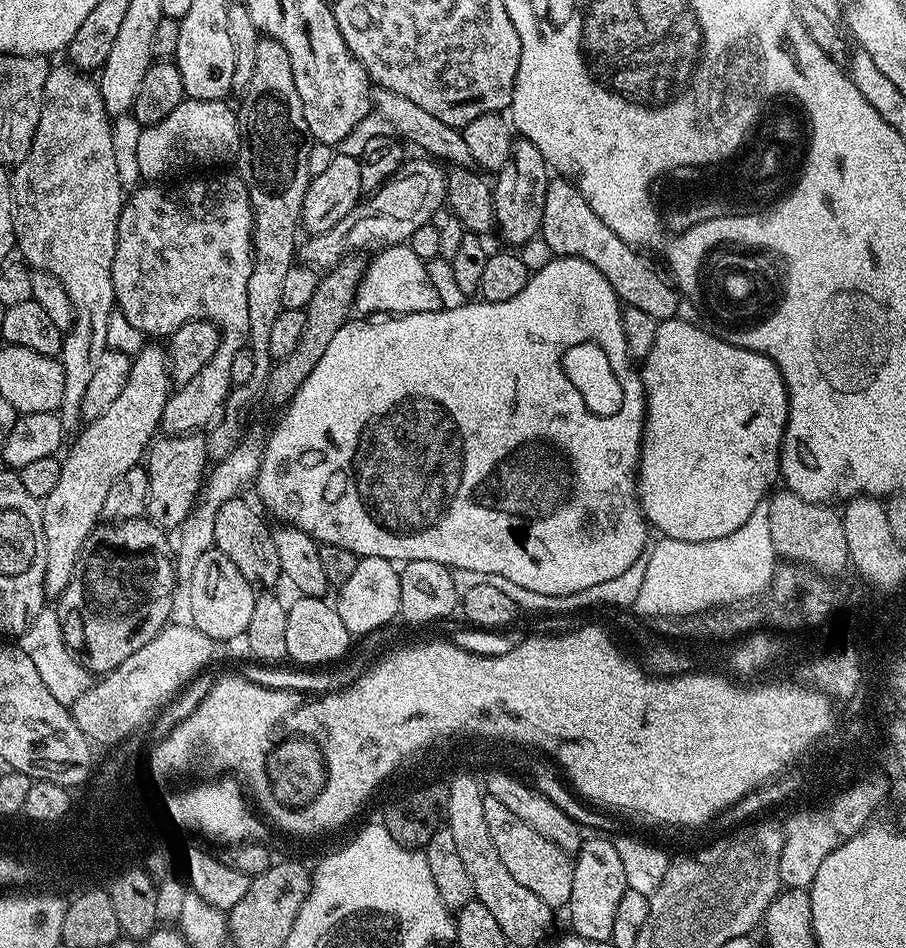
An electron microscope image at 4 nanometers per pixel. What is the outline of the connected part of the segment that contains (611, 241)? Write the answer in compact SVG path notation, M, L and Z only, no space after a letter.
M552 178L546 190L546 206L542 206L542 222L540 236L556 256L573 256L590 262L610 282L614 294L620 299L621 305L638 306L645 314L650 314L657 322L671 320L675 317L682 296L667 279L663 280L646 261L641 253L631 244L622 242L602 218L582 198L579 188L572 181L563 178Z

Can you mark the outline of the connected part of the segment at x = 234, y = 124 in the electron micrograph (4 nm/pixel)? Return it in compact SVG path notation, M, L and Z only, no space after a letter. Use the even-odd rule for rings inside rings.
M185 99L162 118L162 122L141 127L138 138L138 170L144 182L160 182L163 176L187 168L208 168L237 155L240 147L240 121L235 107L224 100Z

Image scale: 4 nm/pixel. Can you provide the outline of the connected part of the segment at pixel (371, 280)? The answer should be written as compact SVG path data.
M407 243L389 244L375 253L376 258L365 267L364 277L356 287L355 311L361 317L367 318L373 314L403 314L406 312L438 312L445 307L446 300L440 297L440 288L432 281L428 273L429 265L414 250L410 250Z

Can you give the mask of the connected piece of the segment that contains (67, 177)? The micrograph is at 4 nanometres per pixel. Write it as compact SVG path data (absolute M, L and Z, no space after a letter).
M71 66L53 67L49 71L44 87L44 105L40 111L30 154L26 154L21 164L15 165L10 183L12 225L16 231L16 248L24 255L20 255L23 263L32 270L54 274L54 278L62 282L66 294L70 294L70 302L76 312L72 327L67 329L64 336L64 345L58 357L66 378L58 415L65 429L76 430L82 424L82 398L86 395L102 354L109 351L106 326L110 326L110 318L116 308L112 267L118 242L118 218L126 199L126 190L118 182L118 166L114 162L112 120L102 102L100 85L91 75Z

